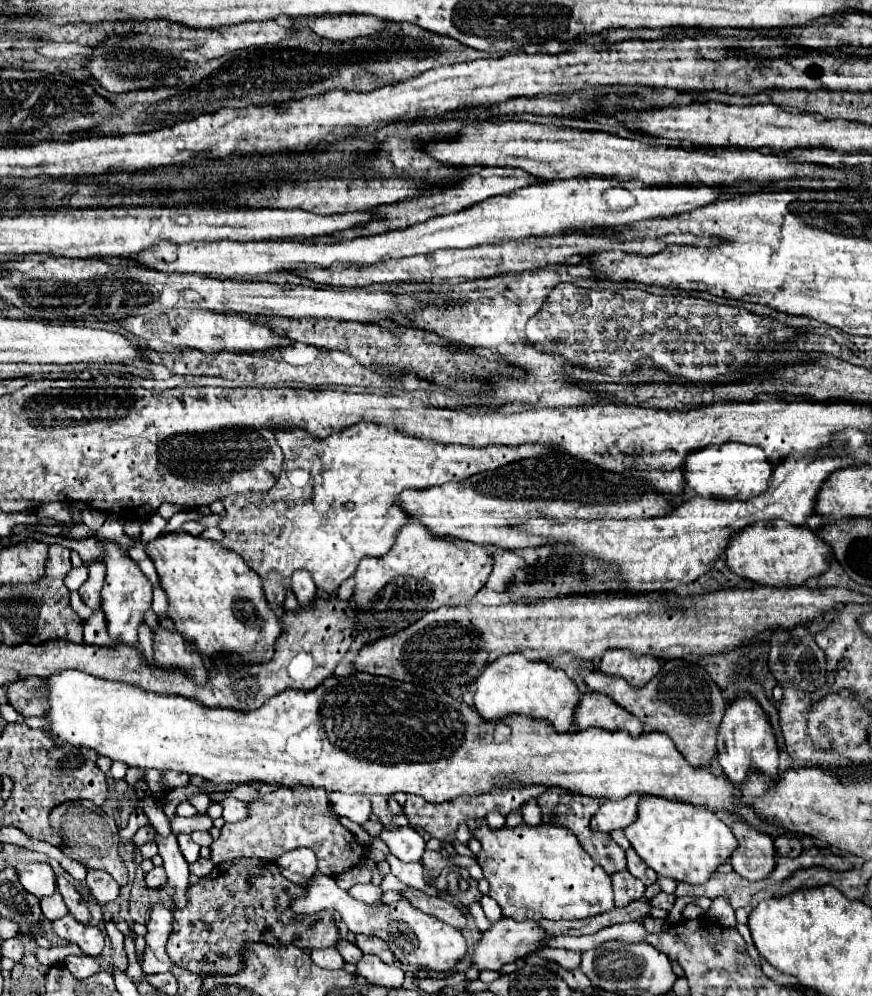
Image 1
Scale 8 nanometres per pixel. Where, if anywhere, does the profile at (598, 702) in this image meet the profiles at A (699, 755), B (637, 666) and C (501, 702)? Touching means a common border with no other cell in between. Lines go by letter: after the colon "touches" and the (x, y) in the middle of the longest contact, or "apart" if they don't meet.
A: touches (620, 706)
B: apart
C: touches (573, 712)

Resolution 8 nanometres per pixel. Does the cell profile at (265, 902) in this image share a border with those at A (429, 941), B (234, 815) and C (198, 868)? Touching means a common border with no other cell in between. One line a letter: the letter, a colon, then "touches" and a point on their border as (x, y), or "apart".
A: touches (317, 910)
B: apart
C: touches (208, 873)

